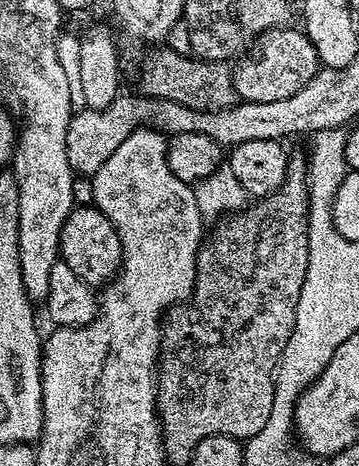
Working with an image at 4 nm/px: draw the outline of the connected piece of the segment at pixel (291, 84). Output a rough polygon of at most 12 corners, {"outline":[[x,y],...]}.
{"outline":[[299,28],[265,31],[234,63],[242,101],[300,92],[321,69]]}

